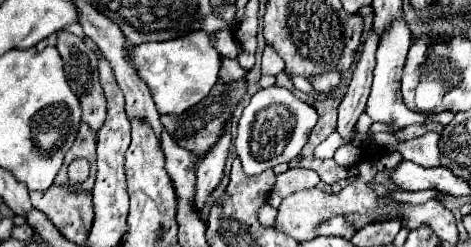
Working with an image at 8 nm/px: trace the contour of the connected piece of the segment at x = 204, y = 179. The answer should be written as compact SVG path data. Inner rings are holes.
M226 126L220 140L204 156L204 160L200 160L200 164L196 168L196 198L194 198L194 202L196 202L196 206L200 206L200 210L204 208L212 190L222 180L226 158L228 158L228 148L230 148L230 128Z

